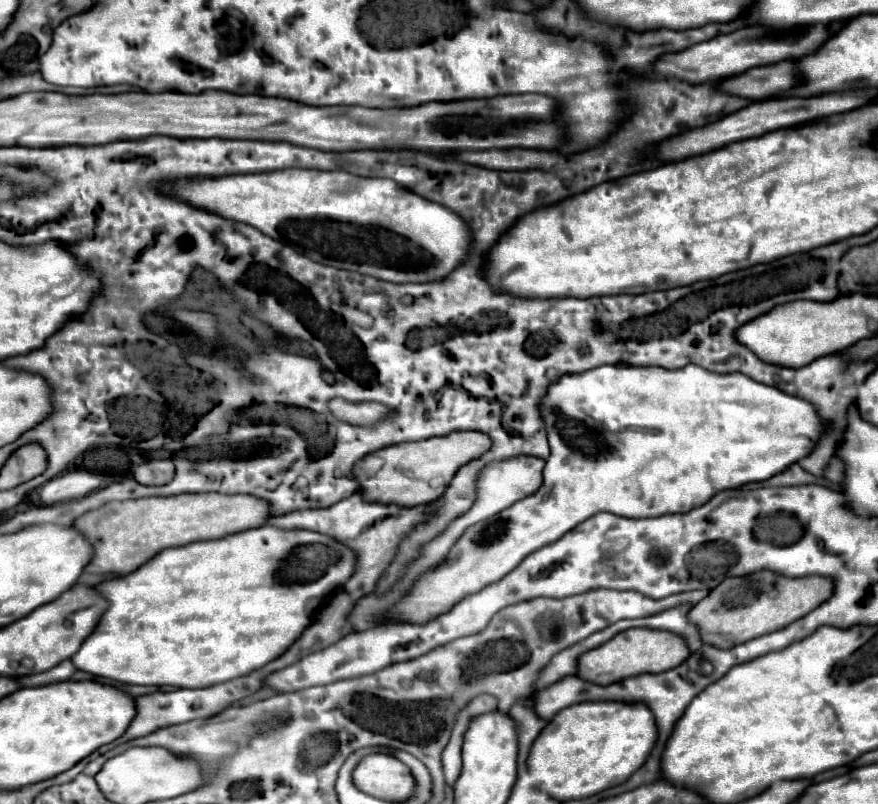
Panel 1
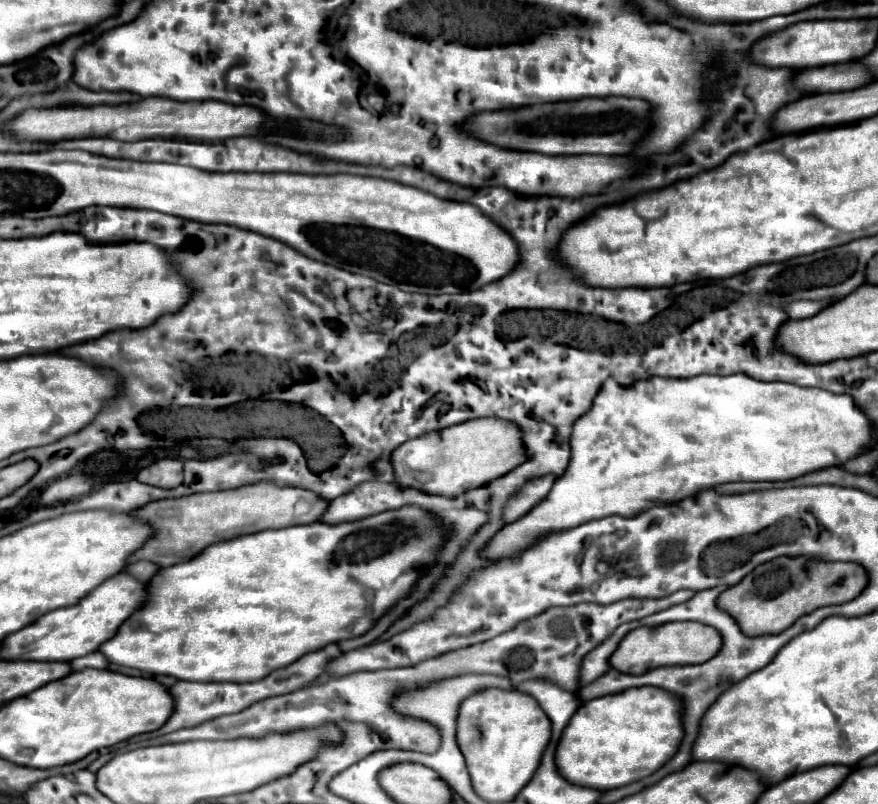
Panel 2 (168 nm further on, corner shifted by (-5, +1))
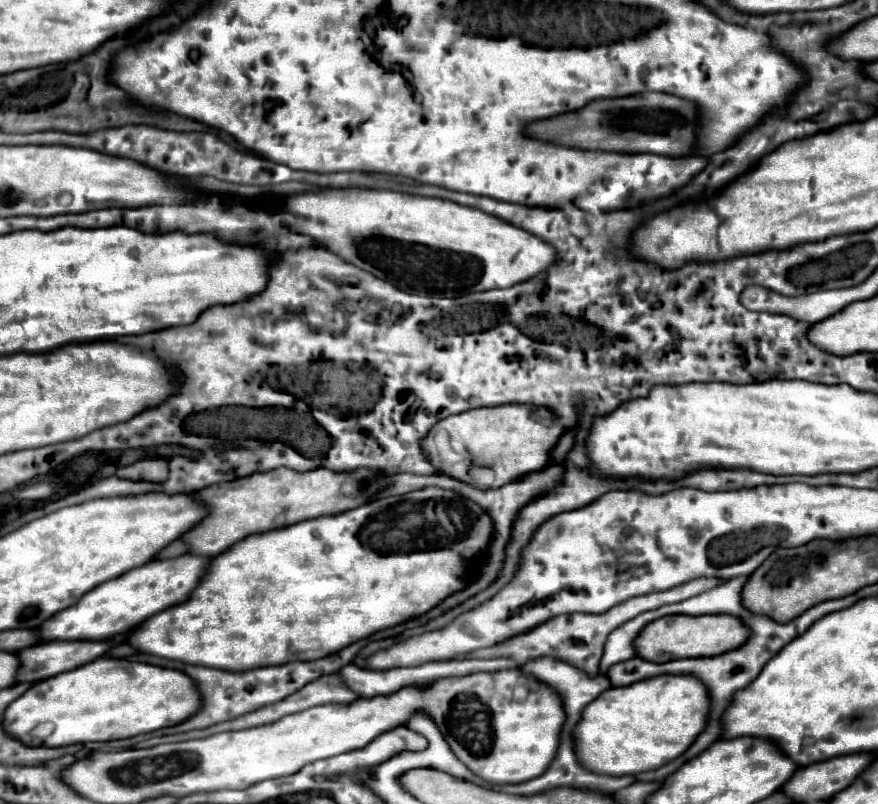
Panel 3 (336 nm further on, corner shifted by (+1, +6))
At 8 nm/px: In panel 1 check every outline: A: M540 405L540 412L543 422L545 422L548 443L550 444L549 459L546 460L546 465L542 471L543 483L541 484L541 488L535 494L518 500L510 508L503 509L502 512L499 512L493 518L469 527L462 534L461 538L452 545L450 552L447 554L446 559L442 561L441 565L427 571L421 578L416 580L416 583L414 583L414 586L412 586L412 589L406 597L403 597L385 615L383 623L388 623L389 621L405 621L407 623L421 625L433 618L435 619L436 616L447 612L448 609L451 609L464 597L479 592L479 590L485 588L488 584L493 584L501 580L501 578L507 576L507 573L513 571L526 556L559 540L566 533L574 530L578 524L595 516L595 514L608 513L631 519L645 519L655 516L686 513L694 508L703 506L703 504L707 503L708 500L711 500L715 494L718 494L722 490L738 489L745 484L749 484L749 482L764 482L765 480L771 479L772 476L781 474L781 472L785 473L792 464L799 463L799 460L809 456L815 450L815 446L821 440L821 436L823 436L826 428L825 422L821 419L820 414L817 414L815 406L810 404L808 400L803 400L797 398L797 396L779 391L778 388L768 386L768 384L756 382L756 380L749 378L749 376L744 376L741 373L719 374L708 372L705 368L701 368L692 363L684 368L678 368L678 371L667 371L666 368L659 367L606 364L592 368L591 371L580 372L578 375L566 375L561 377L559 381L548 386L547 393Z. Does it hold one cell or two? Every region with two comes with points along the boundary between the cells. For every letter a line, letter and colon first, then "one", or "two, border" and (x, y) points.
A: one

